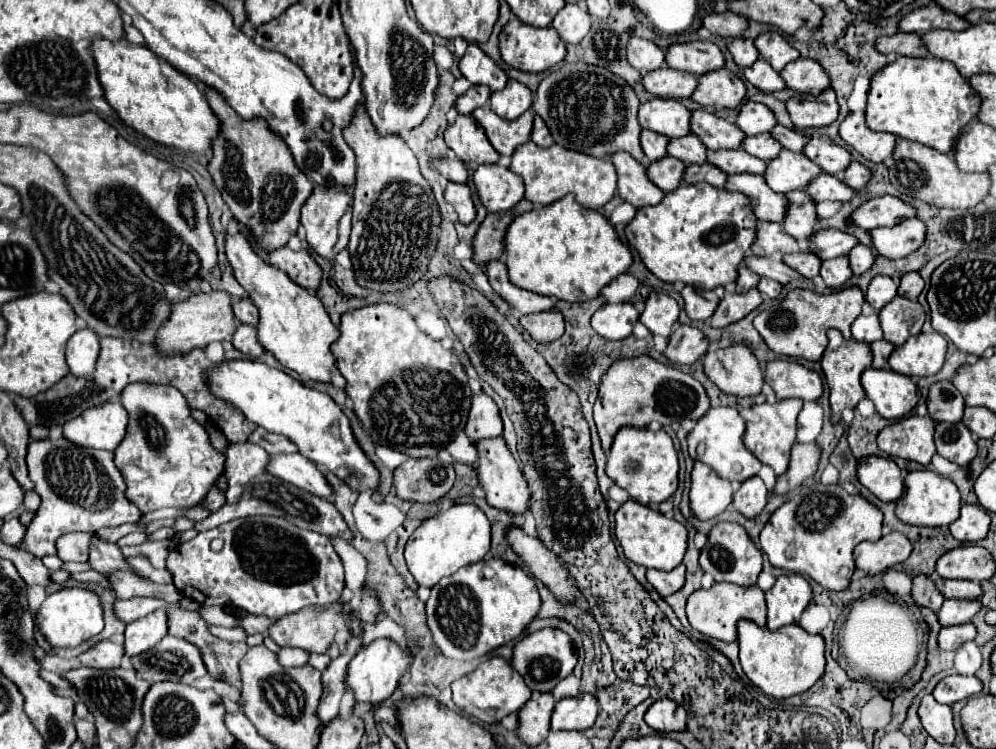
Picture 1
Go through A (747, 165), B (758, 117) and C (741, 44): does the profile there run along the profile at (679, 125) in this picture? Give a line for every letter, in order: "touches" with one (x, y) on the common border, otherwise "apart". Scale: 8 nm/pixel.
A: apart
B: apart
C: apart

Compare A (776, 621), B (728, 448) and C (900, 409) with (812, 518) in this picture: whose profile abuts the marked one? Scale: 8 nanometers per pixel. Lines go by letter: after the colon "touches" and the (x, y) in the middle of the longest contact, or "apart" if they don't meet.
A: touches (797, 573)
B: apart
C: apart

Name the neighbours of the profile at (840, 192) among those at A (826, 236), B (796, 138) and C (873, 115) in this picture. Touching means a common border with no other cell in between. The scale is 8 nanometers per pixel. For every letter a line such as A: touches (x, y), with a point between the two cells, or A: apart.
A: apart
B: apart
C: apart

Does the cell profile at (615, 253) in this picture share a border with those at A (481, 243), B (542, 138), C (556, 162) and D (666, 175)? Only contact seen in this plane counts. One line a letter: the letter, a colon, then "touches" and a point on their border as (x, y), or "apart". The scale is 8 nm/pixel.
A: touches (505, 233)
B: apart
C: touches (574, 198)
D: apart

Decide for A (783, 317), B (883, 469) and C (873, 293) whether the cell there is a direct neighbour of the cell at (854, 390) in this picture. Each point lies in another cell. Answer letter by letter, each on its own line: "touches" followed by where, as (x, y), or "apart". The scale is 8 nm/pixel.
A: touches (828, 339)
B: apart
C: apart

